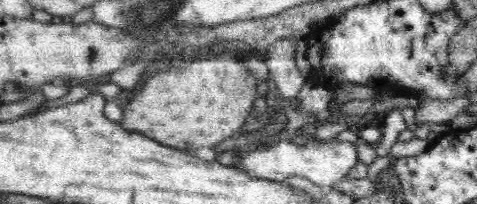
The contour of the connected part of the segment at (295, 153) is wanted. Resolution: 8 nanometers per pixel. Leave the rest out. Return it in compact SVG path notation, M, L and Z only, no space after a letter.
M313 139L305 146L296 145L292 141L280 140L274 147L267 148L265 151L248 152L248 155L243 156L243 163L236 156L234 149L223 153L220 162L227 164L228 155L230 155L230 167L243 170L252 177L283 183L291 176L303 176L312 183L327 188L332 188L336 182L345 179L355 164L359 162L356 143L341 142L336 139L324 141Z

